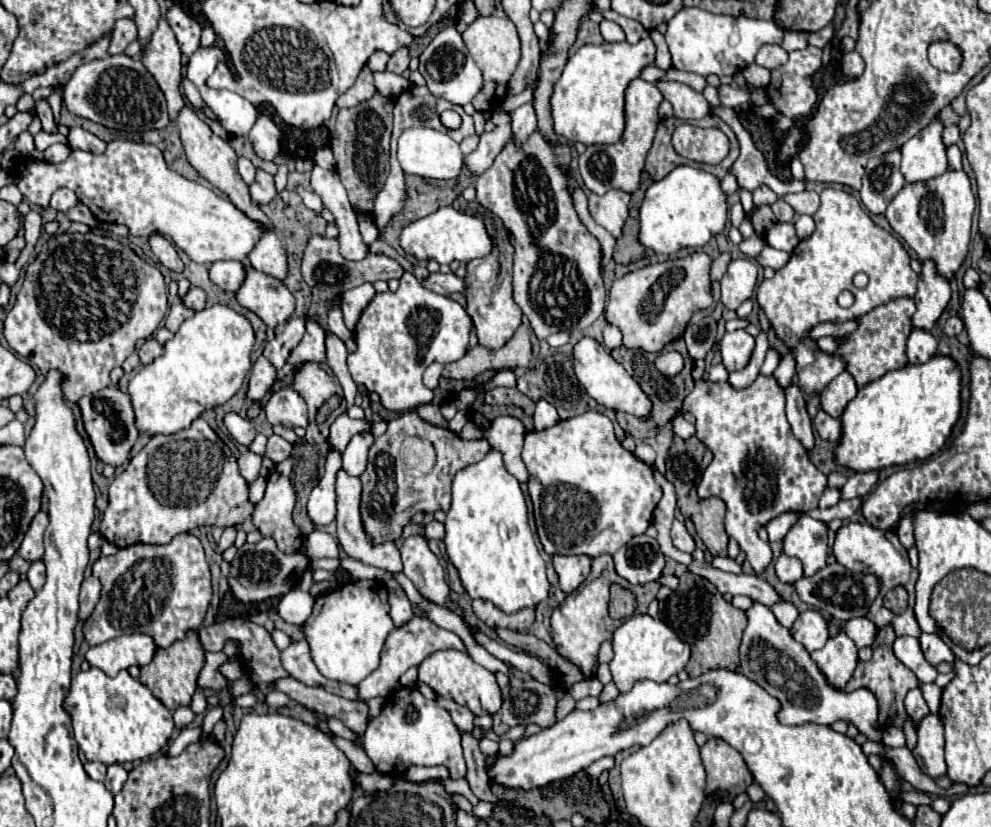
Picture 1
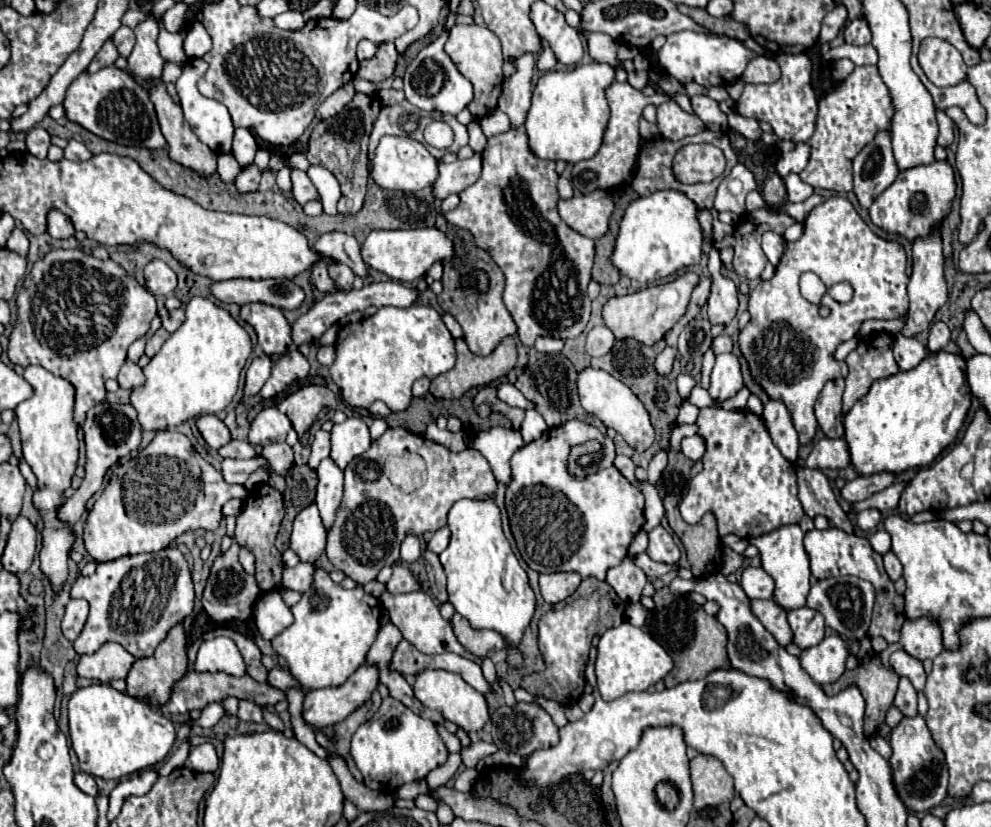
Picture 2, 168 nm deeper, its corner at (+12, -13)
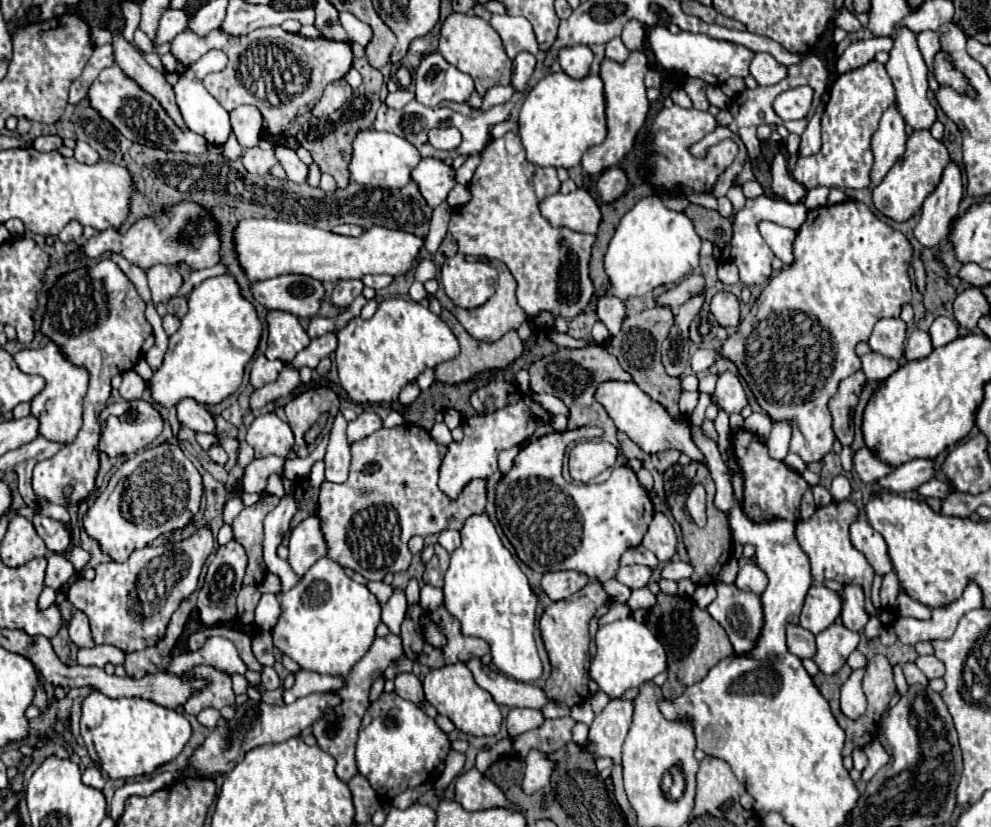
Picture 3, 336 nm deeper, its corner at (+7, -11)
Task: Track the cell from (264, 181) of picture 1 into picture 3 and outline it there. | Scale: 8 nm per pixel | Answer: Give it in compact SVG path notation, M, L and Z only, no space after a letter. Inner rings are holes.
M253 146L253 148L247 148L243 152L243 158L241 158L245 170L249 174L255 174L255 176L265 176L269 174L271 166L277 164L277 156L275 156L275 150L261 150L259 146Z

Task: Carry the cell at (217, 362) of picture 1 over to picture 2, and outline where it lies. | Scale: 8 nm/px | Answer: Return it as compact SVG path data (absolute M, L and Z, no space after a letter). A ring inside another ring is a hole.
M194 296L184 306L184 324L170 334L162 350L144 368L146 382L132 390L130 404L136 408L144 430L174 428L200 414L218 414L234 398L240 372L252 352L248 332L208 298Z

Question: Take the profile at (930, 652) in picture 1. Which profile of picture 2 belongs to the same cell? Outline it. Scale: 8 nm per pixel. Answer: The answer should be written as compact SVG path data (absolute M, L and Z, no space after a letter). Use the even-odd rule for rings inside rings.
M922 616L916 620L906 620L900 628L900 642L898 642L910 656L918 660L936 658L942 644L942 624L932 616Z

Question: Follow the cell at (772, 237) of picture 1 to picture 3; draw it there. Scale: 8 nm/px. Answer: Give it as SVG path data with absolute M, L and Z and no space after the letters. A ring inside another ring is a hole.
M761 222L759 232L779 260L783 260L785 264L789 264L793 260L791 244L795 240L795 232L791 228L783 228L783 226L777 226L773 222Z

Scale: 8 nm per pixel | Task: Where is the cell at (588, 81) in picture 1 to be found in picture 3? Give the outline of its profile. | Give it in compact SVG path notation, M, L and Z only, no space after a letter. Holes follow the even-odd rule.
M565 72L543 76L527 94L519 112L519 136L527 152L527 160L537 166L571 168L581 162L581 156L605 140L605 90L599 74L589 74L581 80Z

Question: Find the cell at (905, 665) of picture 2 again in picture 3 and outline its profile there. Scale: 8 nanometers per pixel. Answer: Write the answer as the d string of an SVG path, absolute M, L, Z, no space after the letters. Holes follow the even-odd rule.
M917 656L915 664L917 664L917 668L919 668L929 680L931 680L931 678L941 678L943 672L945 672L943 664L941 664L935 656Z

